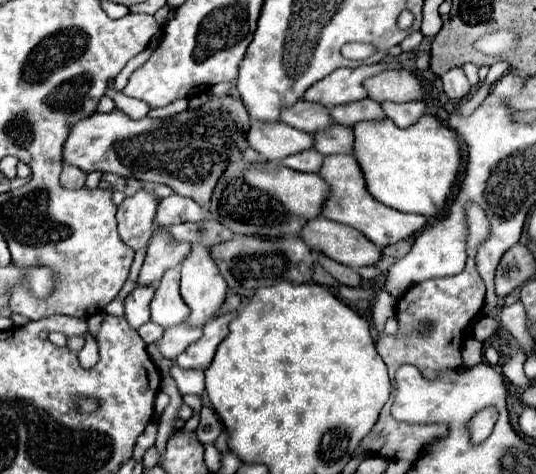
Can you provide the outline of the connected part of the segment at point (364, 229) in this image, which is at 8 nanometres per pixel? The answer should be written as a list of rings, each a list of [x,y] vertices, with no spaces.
[[[351,154],[325,156],[323,158],[323,166],[319,170],[319,176],[329,184],[329,194],[327,194],[327,200],[323,202],[321,216],[359,230],[361,234],[365,234],[379,248],[395,244],[395,242],[407,238],[409,234],[421,230],[427,224],[427,218],[421,216],[421,214],[399,212],[399,210],[393,210],[393,208],[377,202],[367,192],[365,180],[361,176],[361,168],[359,168],[357,160]]]

